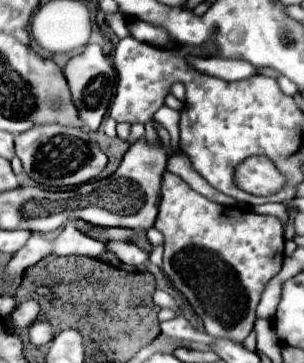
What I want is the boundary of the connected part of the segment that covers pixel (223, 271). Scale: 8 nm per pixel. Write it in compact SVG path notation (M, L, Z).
M165 171L155 227L165 235L163 271L167 273L171 283L187 297L195 313L203 319L205 331L213 337L223 337L235 343L243 343L245 337L253 331L255 309L261 299L263 287L273 275L281 271L283 245L285 245L281 221L273 215L259 215L237 207L223 207L219 203L213 203L207 197L193 191L181 177Z

